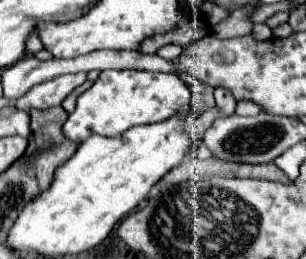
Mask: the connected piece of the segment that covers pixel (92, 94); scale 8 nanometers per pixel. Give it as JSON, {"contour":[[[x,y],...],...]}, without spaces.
{"contour":[[[103,70],[99,74],[99,78],[95,80],[95,84],[79,96],[77,108],[75,108],[73,114],[69,114],[63,130],[65,130],[65,136],[75,140],[75,142],[83,142],[91,134],[117,136],[117,134],[123,134],[129,128],[133,128],[133,126],[153,124],[153,122],[167,120],[175,114],[181,114],[181,112],[189,110],[189,104],[191,104],[191,90],[185,82],[181,82],[181,78],[176,74],[141,70]]]}

